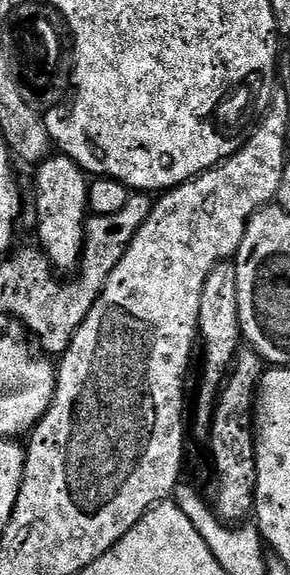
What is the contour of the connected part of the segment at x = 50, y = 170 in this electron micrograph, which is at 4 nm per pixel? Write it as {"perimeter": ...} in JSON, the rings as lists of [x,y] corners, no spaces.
{"perimeter":[[[51,155],[38,166],[39,174],[35,177],[35,189],[39,192],[37,205],[39,207],[39,237],[43,240],[41,249],[56,270],[73,270],[80,264],[83,256],[84,237],[89,220],[89,206],[91,203],[91,186],[88,174],[83,172],[73,158],[66,155]]]}

